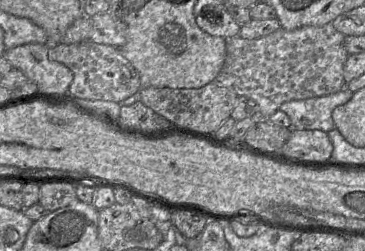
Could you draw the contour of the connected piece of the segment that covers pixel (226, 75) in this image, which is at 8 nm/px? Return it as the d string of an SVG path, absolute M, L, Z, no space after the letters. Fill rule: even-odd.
M331 23L323 26L304 26L290 31L280 28L257 39L244 39L239 35L225 39L226 58L215 81L234 91L238 96L252 99L257 104L261 118L269 118L285 102L326 96L345 87L343 68L349 54L344 47L345 36Z

